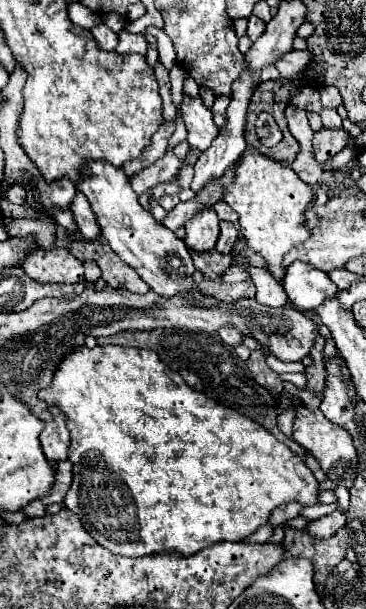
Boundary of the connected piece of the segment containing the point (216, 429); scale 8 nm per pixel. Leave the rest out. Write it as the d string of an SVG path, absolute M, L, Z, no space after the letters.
M81 345L81 349L73 349L73 353L67 353L61 359L61 365L57 365L57 371L53 375L53 381L47 389L41 389L39 397L47 405L57 405L67 415L67 429L71 431L71 447L69 447L69 461L73 463L73 483L71 489L65 495L65 507L73 511L83 527L89 531L89 535L109 549L111 553L121 553L127 557L143 557L159 551L179 551L185 557L209 547L211 543L223 541L223 539L243 539L255 533L261 525L267 523L271 511L279 505L297 501L303 507L317 505L317 479L313 477L311 469L305 465L305 461L295 455L287 445L277 441L265 427L255 423L253 419L227 409L225 405L213 401L205 393L189 387L183 377L175 371L171 371L157 353L149 349L135 349L135 347L115 347L115 345L97 345L89 349L87 345Z

